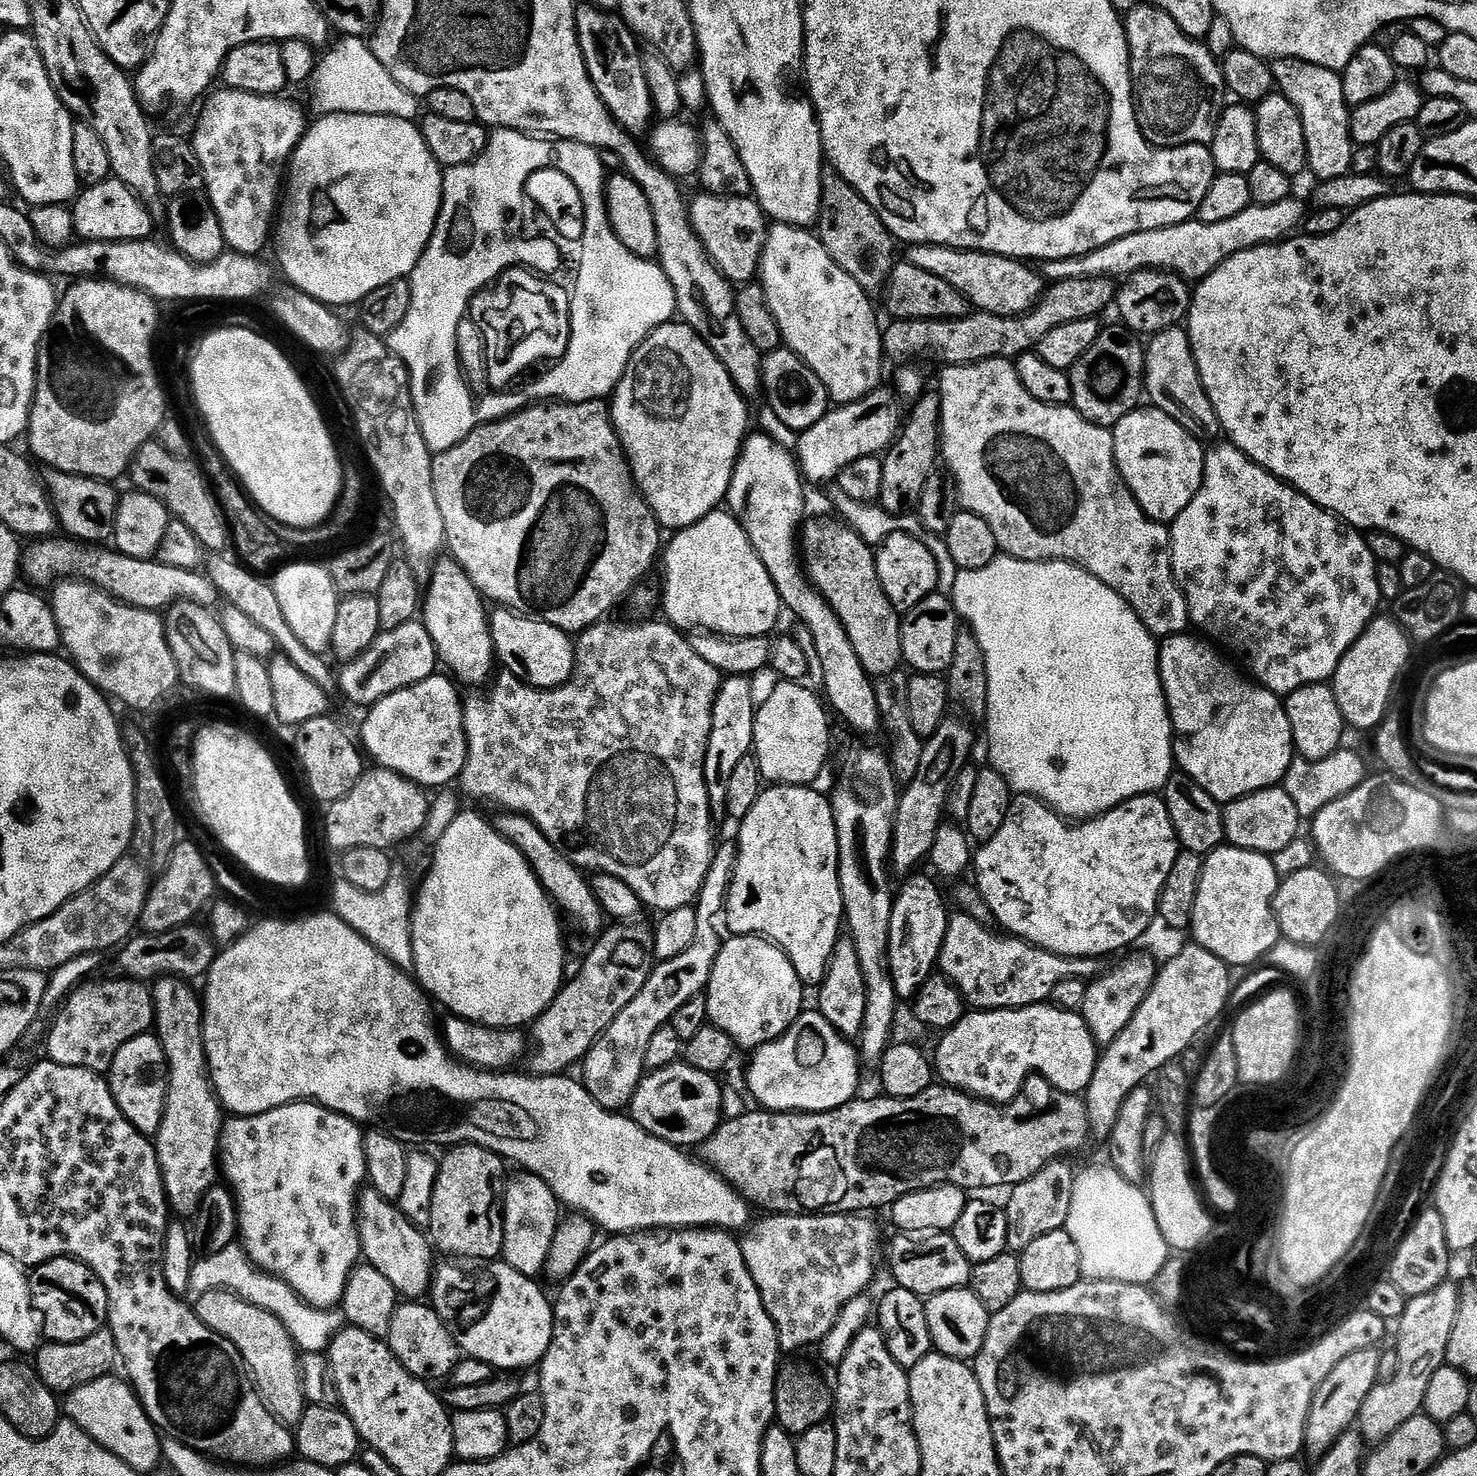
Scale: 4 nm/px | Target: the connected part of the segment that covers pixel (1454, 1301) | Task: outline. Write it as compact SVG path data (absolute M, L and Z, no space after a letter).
M1445 1282L1430 1290L1430 1294L1418 1294L1409 1299L1398 1321L1400 1333L1394 1343L1394 1349L1399 1355L1398 1372L1391 1382L1377 1382L1374 1390L1366 1394L1366 1402L1362 1402L1358 1417L1361 1425L1364 1423L1395 1426L1410 1422L1410 1418L1421 1415L1426 1389L1430 1387L1430 1378L1434 1378L1434 1370L1446 1363L1446 1346L1450 1343L1454 1320L1458 1318L1461 1297L1461 1290L1456 1289L1452 1282Z

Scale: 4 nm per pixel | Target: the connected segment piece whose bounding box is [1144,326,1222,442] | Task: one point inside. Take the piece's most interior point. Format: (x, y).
(1171, 379)

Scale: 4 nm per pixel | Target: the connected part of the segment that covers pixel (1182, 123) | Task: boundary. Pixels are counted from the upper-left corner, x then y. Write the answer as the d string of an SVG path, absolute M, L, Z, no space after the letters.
M1140 2L1127 13L1124 33L1128 39L1132 63L1132 94L1136 102L1136 117L1140 128L1154 141L1157 148L1181 148L1187 144L1211 145L1214 130L1226 107L1224 70L1221 61L1213 56L1207 43L1186 35L1162 10Z

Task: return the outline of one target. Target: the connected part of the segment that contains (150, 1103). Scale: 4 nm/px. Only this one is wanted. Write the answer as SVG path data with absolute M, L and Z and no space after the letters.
M145 1034L126 1042L112 1063L106 1079L112 1089L112 1097L122 1110L124 1117L139 1132L149 1138L160 1130L164 1117L164 1104L168 1101L168 1056L164 1052L164 1040L156 1034Z

